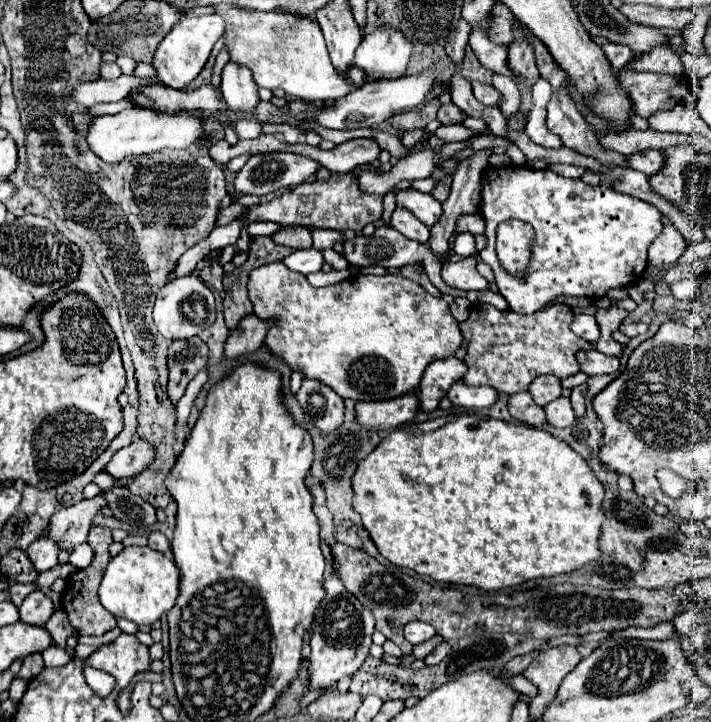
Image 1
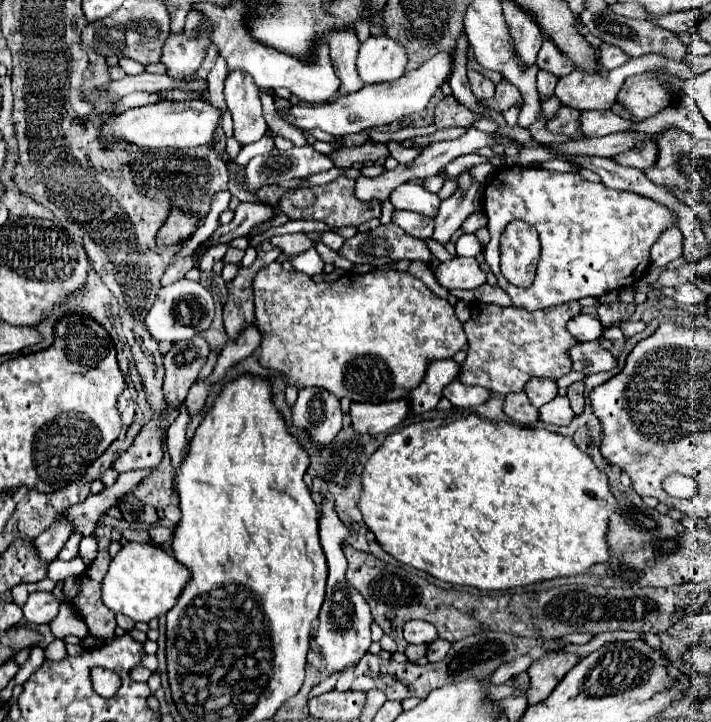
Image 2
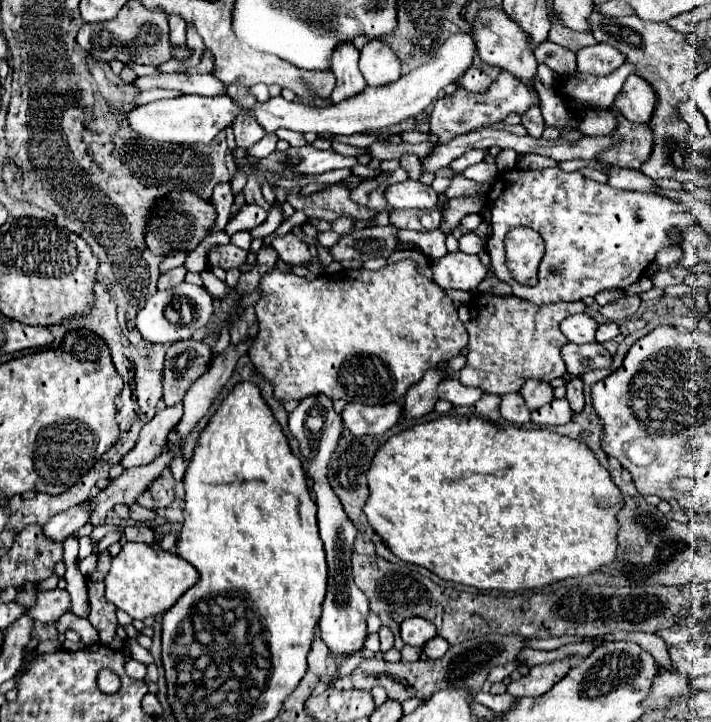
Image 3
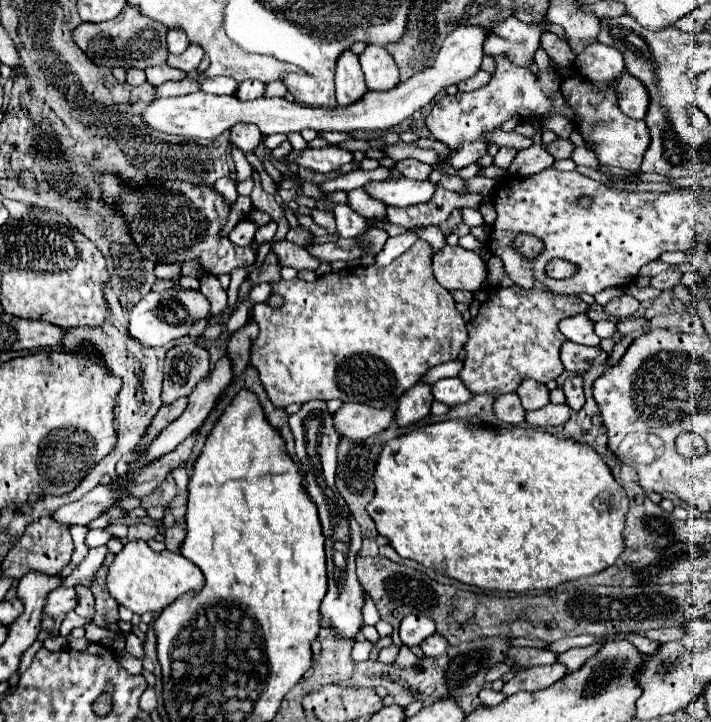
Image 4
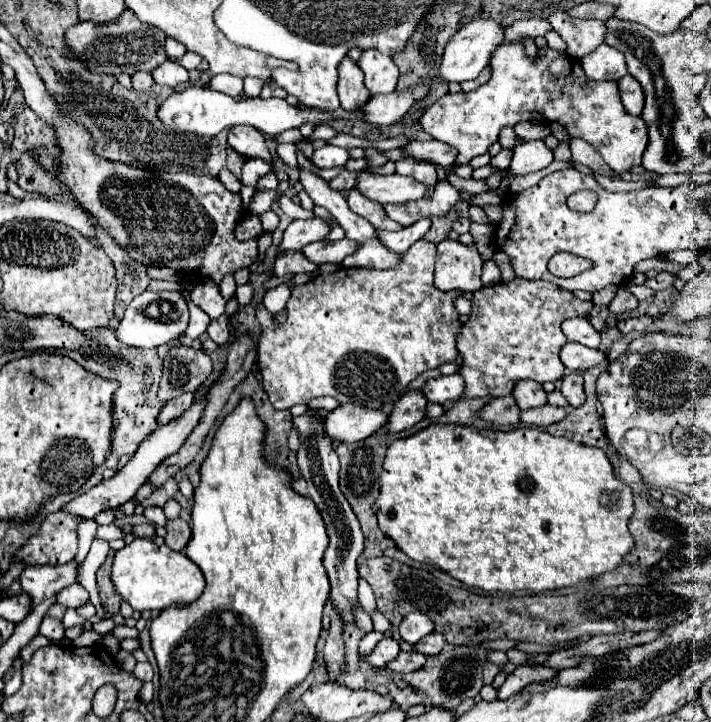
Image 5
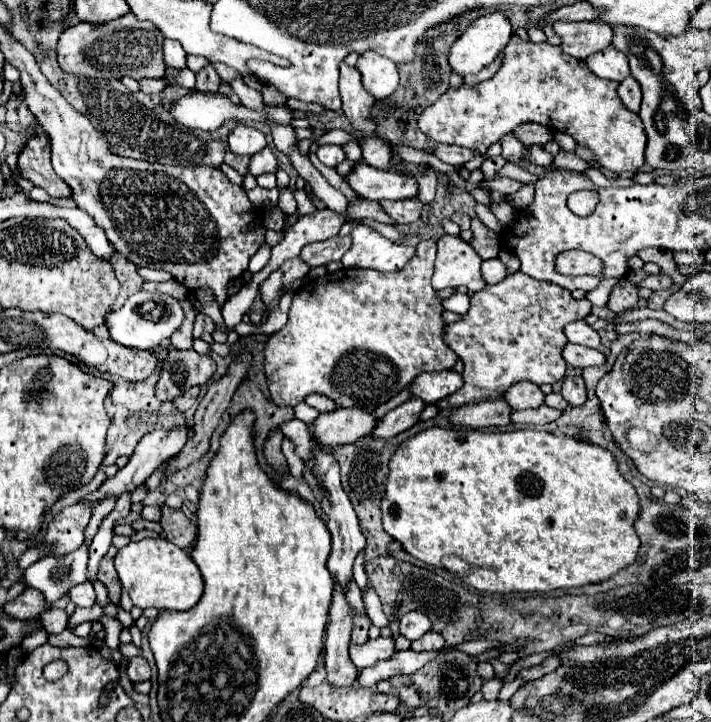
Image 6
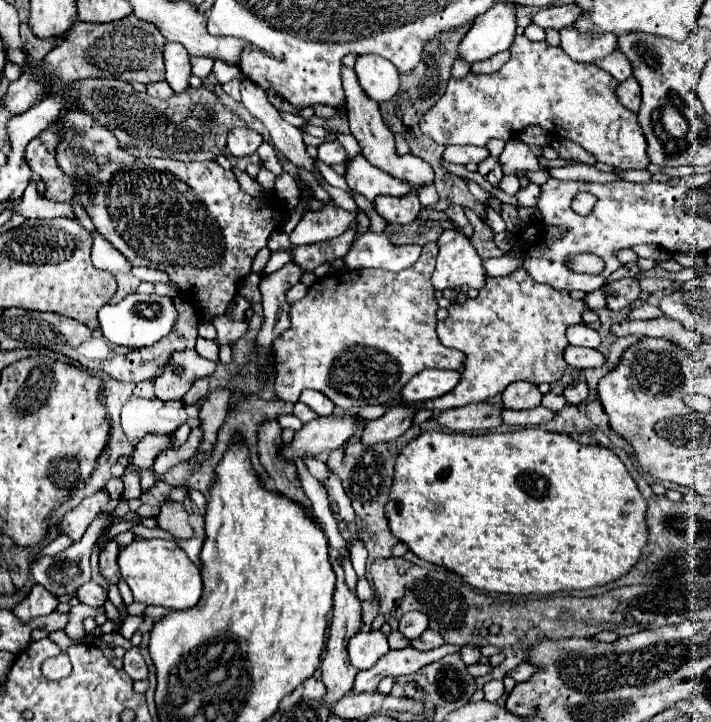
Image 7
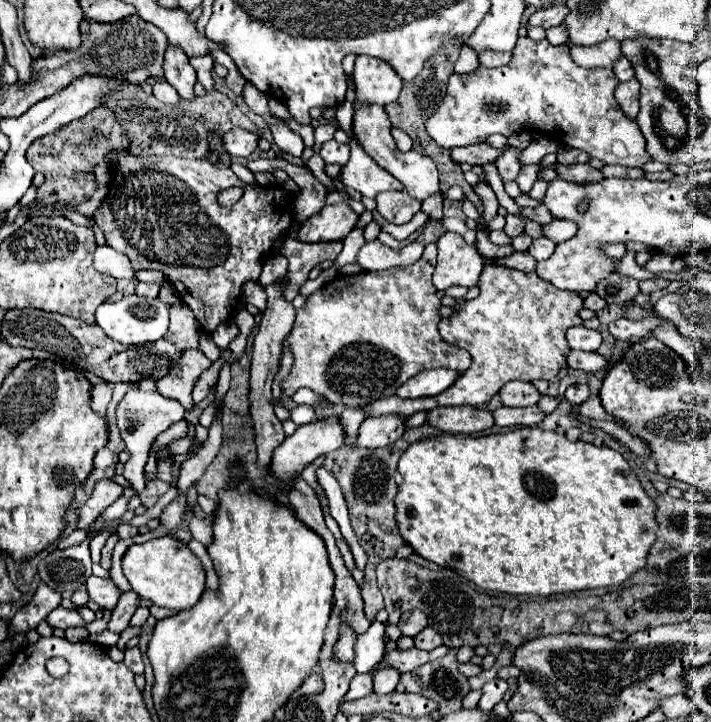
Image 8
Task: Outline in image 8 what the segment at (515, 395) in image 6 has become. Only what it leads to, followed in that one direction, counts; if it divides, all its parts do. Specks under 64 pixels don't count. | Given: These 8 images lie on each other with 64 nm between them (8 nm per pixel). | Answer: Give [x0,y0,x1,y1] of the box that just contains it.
[500,382,542,408]

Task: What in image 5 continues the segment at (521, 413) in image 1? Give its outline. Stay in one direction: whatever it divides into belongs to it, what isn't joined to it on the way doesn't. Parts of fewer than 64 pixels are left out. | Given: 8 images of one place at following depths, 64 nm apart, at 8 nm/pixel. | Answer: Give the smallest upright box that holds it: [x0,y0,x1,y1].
[480,394,520,426]

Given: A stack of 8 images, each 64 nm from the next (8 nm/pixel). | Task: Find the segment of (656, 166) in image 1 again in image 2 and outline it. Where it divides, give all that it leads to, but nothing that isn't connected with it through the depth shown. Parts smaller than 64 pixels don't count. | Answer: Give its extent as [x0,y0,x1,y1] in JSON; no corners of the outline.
[614,142,658,170]

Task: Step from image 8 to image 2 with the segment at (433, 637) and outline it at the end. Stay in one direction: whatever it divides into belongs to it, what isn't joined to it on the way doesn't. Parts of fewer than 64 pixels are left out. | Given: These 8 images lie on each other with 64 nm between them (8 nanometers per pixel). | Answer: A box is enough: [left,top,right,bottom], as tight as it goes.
[426,638,450,662]

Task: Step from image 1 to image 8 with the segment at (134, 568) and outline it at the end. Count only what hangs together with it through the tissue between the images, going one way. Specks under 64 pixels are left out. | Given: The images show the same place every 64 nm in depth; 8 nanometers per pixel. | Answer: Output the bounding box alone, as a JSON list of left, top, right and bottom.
[122,536,206,612]

